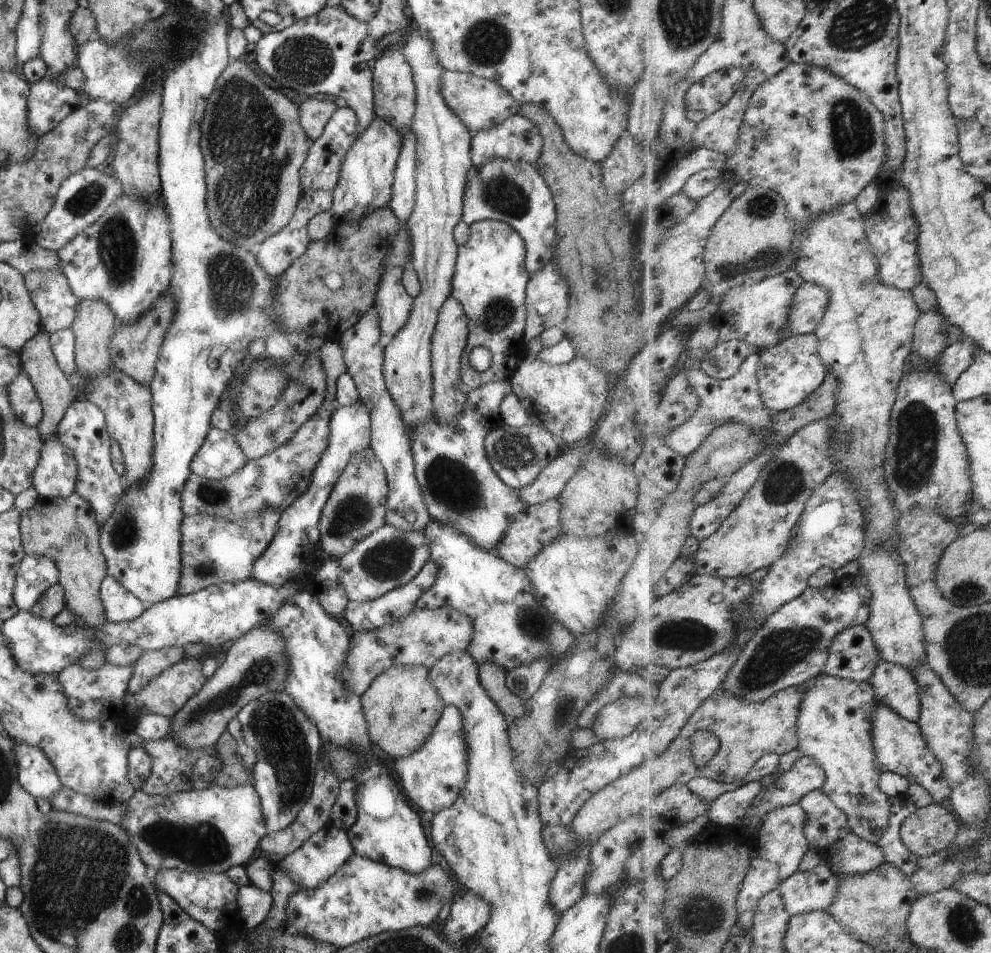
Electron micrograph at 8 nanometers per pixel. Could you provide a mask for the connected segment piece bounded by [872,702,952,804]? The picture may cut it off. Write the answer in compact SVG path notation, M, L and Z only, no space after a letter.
M877 702L872 728L875 754L881 772L893 771L907 777L911 783L924 786L937 803L948 804L952 793L950 781L945 776L943 763L930 749L919 723L911 722L887 704Z

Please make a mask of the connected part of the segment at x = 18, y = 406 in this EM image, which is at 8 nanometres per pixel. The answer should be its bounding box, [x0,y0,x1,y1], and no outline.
[6,369,43,427]

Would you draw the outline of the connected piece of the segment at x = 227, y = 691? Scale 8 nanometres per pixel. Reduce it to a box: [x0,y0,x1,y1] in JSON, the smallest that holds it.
[168,625,288,749]

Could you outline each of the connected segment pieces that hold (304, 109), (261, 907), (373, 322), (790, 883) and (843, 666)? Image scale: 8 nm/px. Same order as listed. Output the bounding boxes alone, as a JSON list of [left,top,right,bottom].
[[298,96,336,142],[236,883,272,929],[338,307,431,531],[779,862,839,917],[824,625,882,681]]

